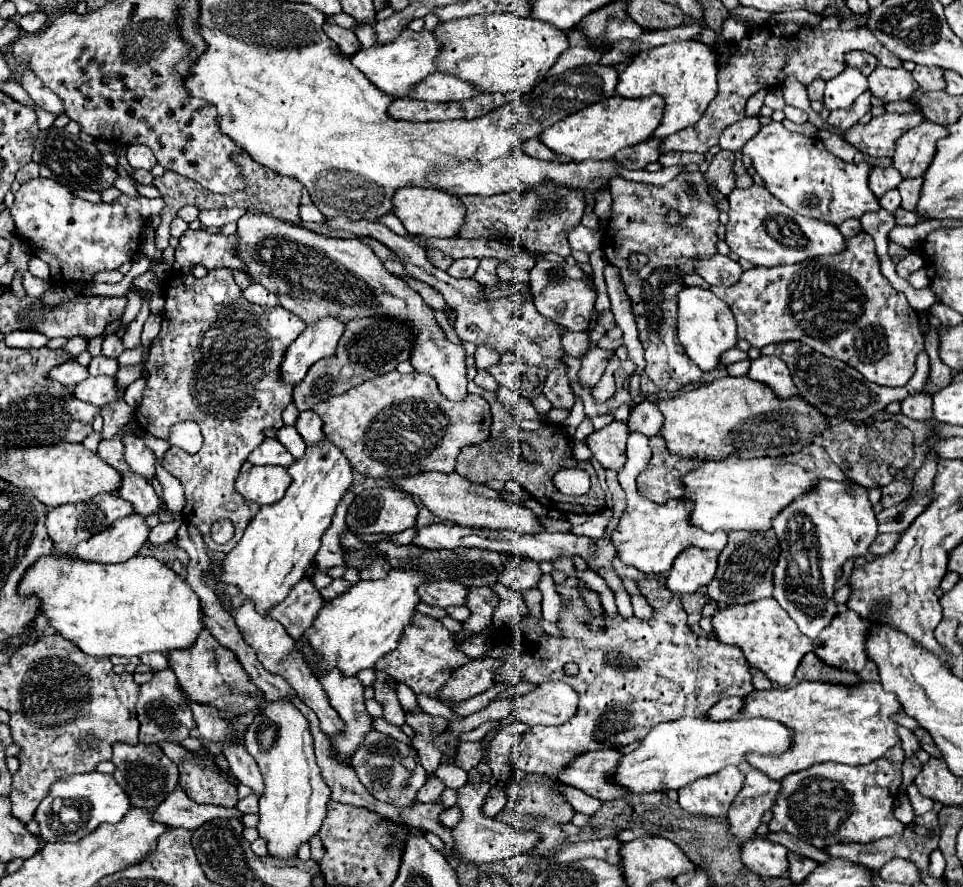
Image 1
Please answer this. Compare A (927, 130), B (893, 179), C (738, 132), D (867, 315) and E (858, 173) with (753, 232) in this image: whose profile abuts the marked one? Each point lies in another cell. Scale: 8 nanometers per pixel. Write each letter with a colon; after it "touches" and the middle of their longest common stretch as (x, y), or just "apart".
A: apart
B: apart
C: apart
D: touches (804, 260)
E: touches (798, 212)

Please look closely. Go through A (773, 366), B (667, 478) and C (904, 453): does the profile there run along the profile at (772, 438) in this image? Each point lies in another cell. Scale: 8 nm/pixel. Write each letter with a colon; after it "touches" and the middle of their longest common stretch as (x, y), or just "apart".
A: touches (771, 388)
B: touches (679, 455)
C: touches (823, 432)

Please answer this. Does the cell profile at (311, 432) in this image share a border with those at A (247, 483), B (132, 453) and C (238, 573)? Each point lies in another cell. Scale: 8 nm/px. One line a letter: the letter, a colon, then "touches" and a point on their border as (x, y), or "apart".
A: apart
B: apart
C: touches (317, 441)

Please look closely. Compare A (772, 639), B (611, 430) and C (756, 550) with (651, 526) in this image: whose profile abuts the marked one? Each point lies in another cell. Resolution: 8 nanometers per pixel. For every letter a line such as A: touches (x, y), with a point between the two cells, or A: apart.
A: apart
B: touches (626, 451)
C: touches (726, 544)

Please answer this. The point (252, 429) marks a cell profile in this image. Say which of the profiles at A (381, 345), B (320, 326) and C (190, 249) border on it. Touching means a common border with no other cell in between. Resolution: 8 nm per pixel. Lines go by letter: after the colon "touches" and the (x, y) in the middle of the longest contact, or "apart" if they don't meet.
A: touches (292, 393)
B: touches (284, 356)
C: touches (219, 268)

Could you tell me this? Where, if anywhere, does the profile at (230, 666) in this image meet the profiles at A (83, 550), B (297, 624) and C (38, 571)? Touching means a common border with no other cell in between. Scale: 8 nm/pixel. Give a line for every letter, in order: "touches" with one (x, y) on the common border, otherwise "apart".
A: apart
B: apart
C: touches (188, 646)

